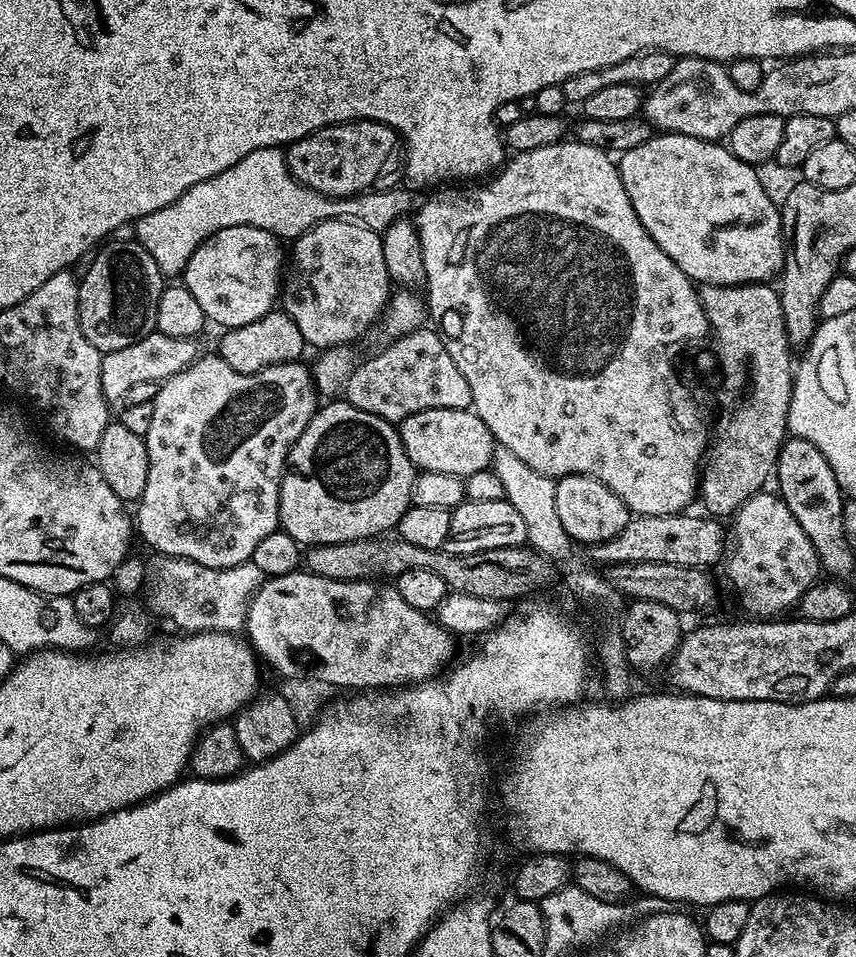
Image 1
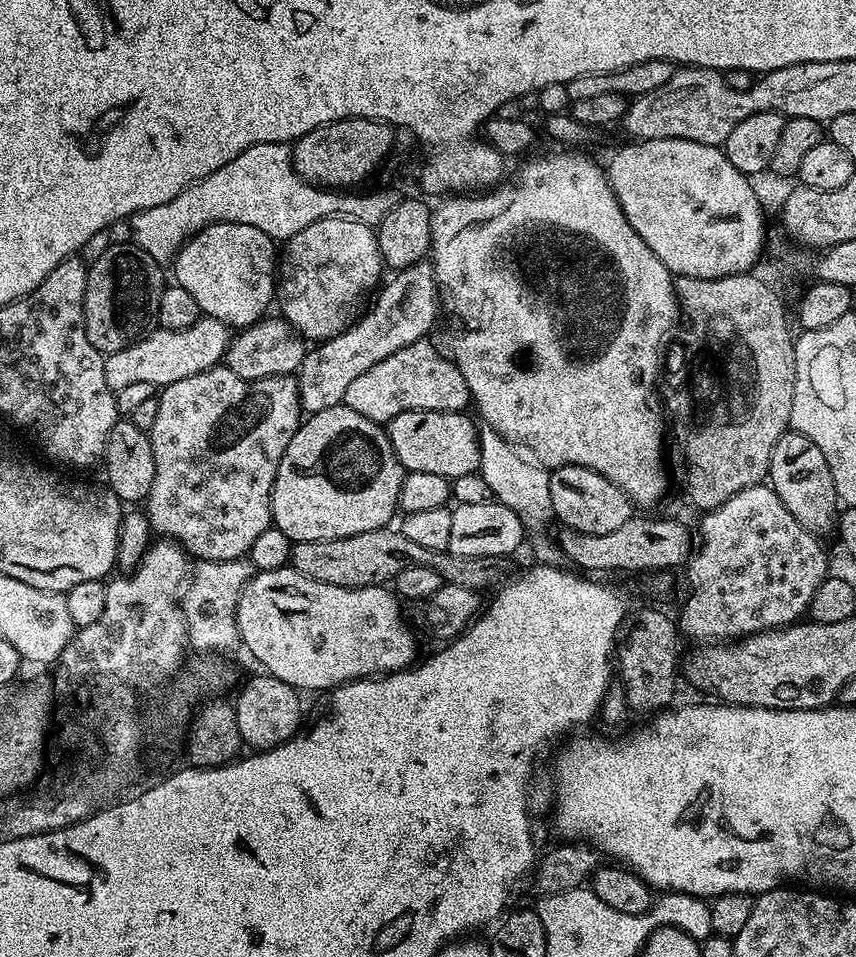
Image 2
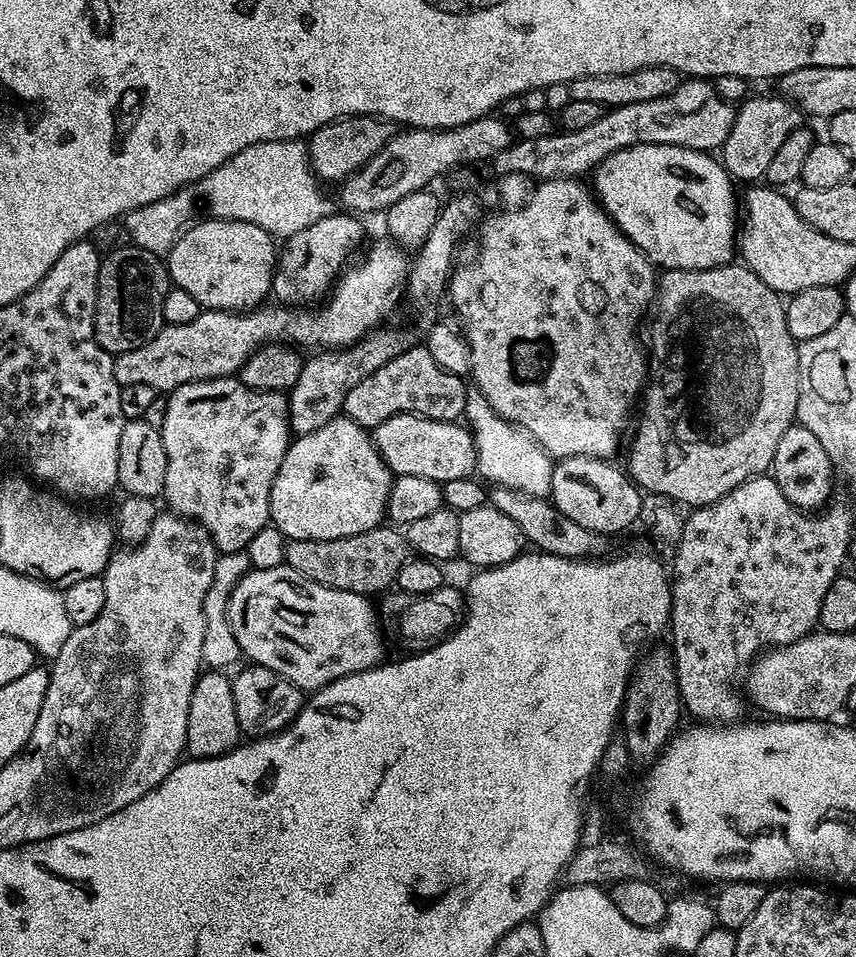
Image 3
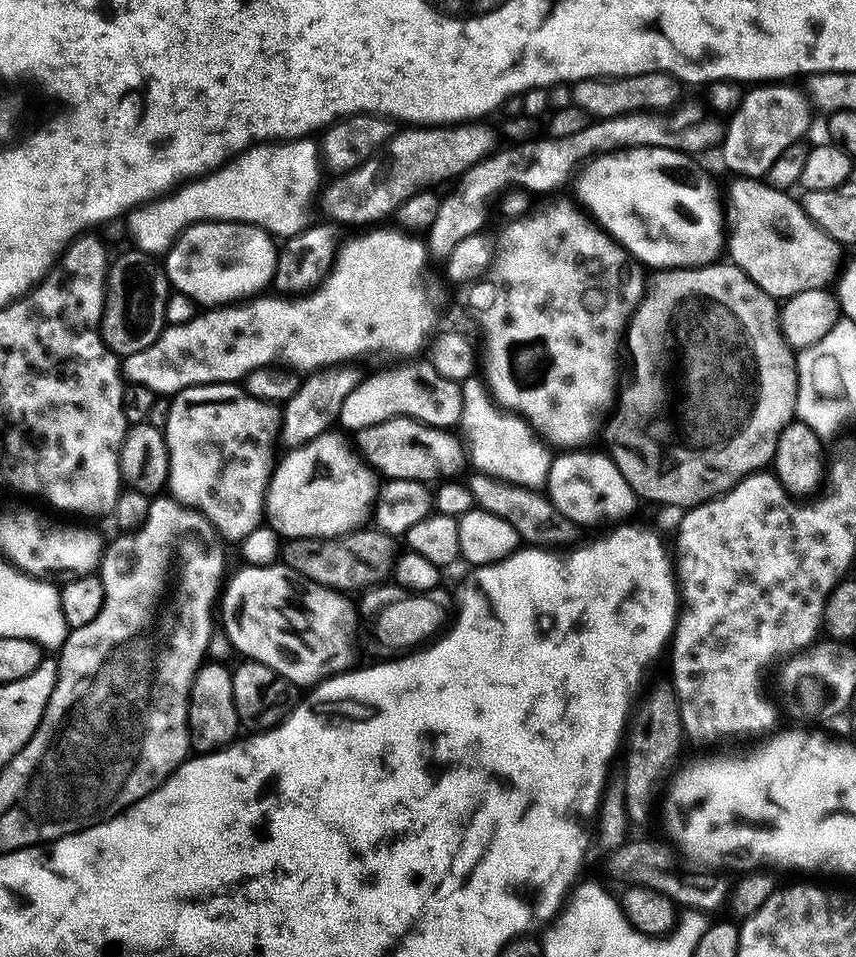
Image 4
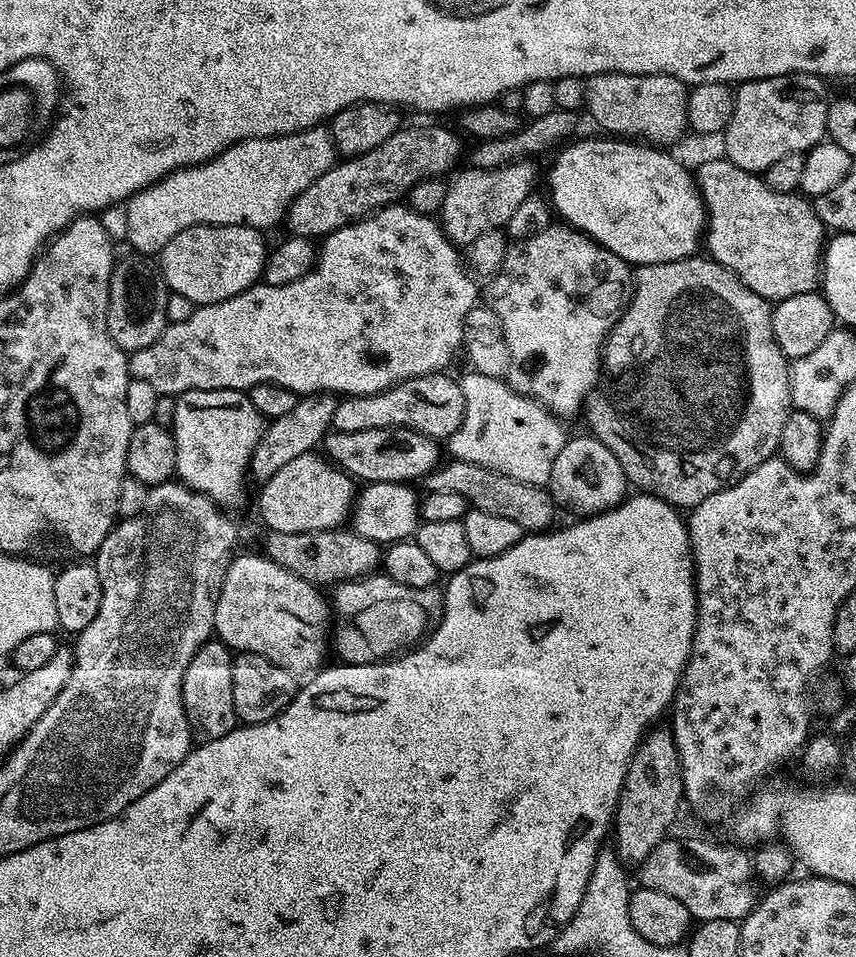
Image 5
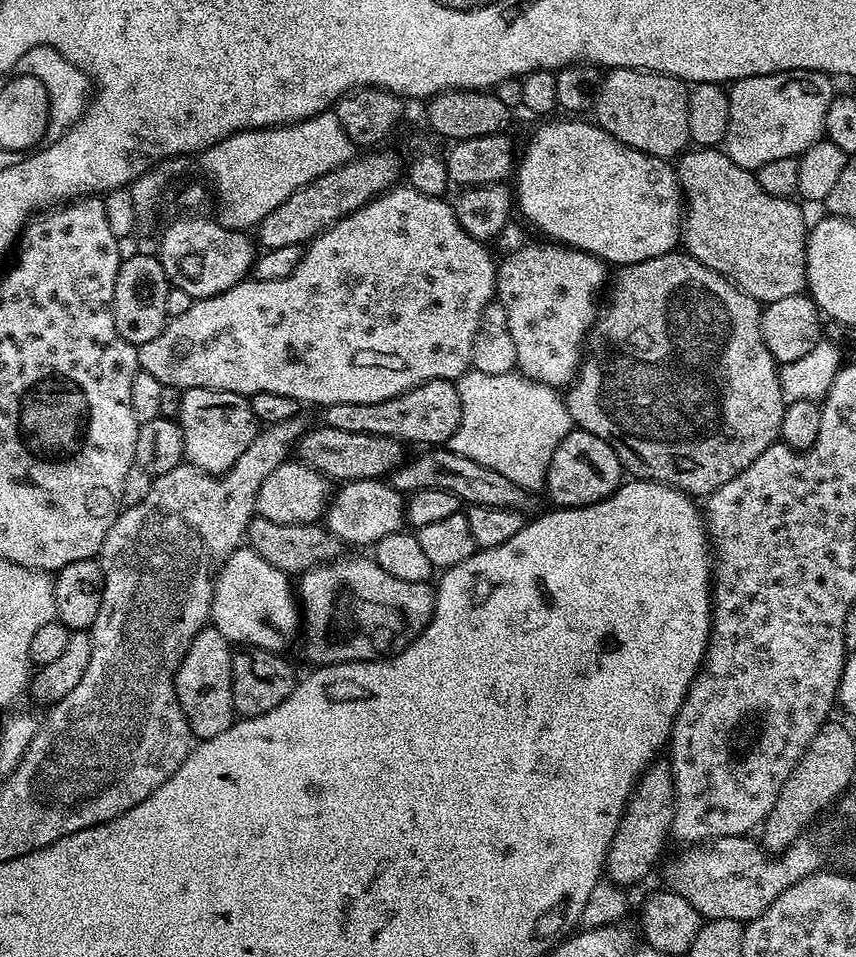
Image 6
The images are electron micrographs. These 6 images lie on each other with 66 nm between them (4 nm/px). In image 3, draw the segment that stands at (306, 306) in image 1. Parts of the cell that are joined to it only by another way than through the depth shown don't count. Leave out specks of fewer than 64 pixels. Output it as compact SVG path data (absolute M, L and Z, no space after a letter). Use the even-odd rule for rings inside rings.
M333 214L314 222L314 226L306 226L306 230L298 230L298 234L287 237L283 241L284 248L282 244L276 258L271 295L277 296L280 299L277 301L284 306L312 306L321 298L327 297L346 265L353 259L352 251L364 240L364 228L356 220L359 219L352 214Z

